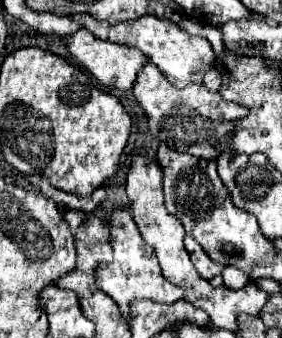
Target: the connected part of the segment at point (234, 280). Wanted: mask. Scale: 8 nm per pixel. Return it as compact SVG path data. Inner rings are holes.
M225 269L223 271L223 283L229 289L241 289L243 285L247 285L247 275L239 269Z

